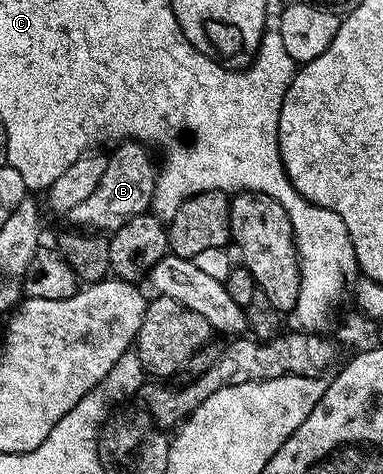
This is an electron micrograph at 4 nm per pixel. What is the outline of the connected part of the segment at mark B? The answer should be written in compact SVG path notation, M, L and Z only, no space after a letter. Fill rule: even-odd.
M129 140L116 144L110 150L101 183L97 183L94 191L78 207L73 207L73 211L65 215L66 220L72 221L76 230L102 231L110 235L125 223L129 223L129 219L148 212L155 194L157 165L156 162L151 162L147 153L150 153L148 146L138 141Z

